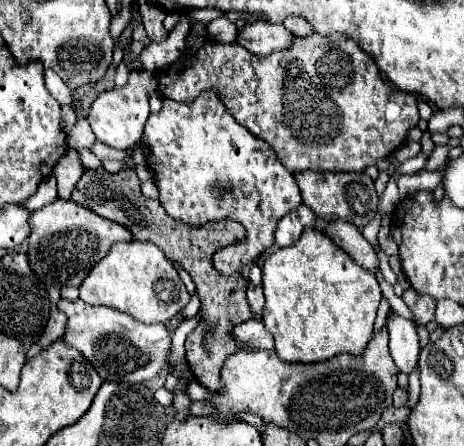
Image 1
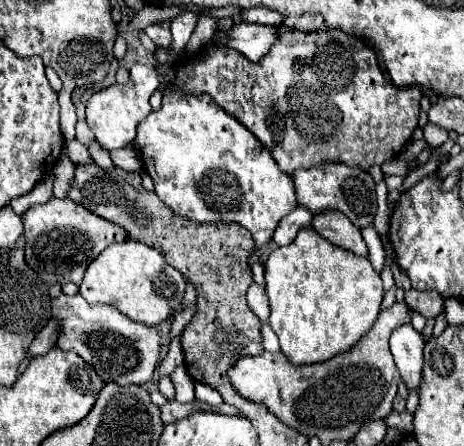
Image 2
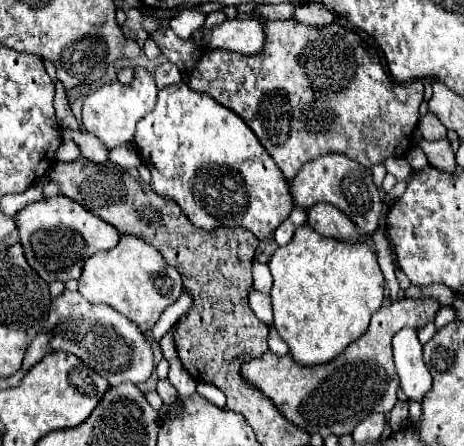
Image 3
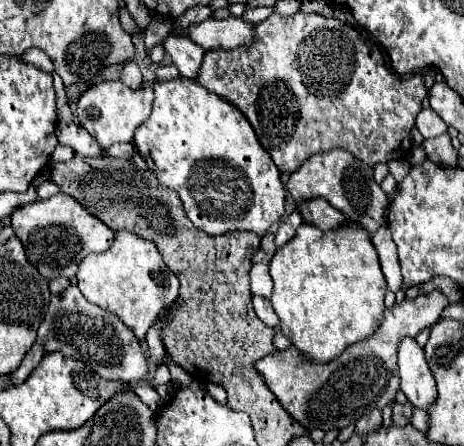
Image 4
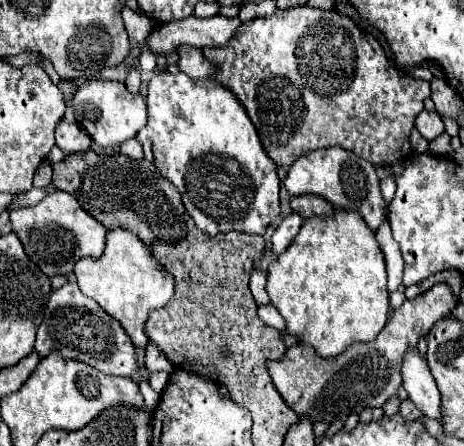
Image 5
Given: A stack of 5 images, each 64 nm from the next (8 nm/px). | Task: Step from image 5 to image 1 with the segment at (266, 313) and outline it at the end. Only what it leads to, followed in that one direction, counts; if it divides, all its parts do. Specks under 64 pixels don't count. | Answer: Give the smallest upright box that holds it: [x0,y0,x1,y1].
[248,284,264,312]

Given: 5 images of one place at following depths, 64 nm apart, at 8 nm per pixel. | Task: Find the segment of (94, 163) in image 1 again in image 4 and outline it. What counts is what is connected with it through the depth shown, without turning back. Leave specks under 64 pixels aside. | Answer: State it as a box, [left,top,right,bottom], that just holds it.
[52,144,74,162]

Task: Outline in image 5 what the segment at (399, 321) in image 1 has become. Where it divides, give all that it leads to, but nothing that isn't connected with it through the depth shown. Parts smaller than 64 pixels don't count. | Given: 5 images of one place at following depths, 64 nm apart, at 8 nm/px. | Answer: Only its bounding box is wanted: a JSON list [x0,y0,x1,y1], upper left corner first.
[402,348,440,420]

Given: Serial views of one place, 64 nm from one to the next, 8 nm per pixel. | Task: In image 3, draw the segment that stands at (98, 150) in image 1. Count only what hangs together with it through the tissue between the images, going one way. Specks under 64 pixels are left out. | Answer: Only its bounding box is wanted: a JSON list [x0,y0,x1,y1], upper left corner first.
[110,144,142,168]

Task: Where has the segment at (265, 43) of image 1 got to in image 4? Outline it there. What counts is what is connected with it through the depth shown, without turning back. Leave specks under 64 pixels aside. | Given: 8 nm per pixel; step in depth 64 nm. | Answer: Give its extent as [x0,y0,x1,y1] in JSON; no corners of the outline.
[188,16,256,50]

